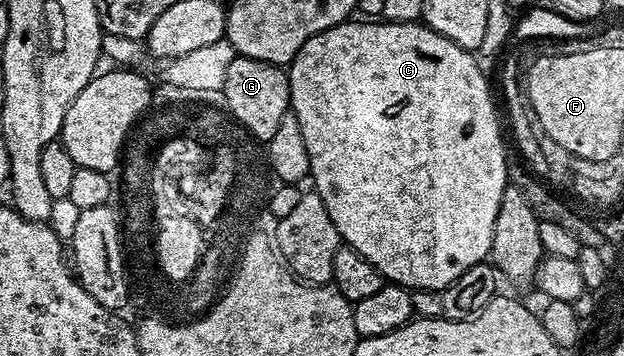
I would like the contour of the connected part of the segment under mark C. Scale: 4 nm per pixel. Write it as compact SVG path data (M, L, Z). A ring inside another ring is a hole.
M353 18L346 23L336 24L319 34L315 34L311 38L307 38L307 42L303 42L303 46L298 50L297 57L294 58L292 64L288 65L289 107L299 122L299 130L303 130L303 143L307 146L307 158L309 159L309 176L314 184L312 184L312 187L315 189L319 198L322 199L323 206L326 207L328 214L330 214L331 221L334 222L335 229L338 230L342 241L348 247L355 249L359 254L363 254L363 258L367 258L367 262L371 262L371 266L375 266L375 270L379 270L390 284L400 284L401 287L410 290L419 288L444 290L448 284L455 282L455 278L459 278L459 274L463 274L463 270L471 270L471 266L490 259L493 251L495 218L499 214L499 202L503 198L507 187L508 172L507 165L505 164L507 149L505 149L505 140L501 137L501 124L497 121L497 108L493 105L493 96L489 93L489 84L485 81L485 76L481 73L481 68L477 65L476 59L478 60L478 57L470 49L459 47L455 42L451 42L451 38L439 34L424 22L414 22L411 24L399 22L398 24L394 24L392 22L366 22L361 18Z

